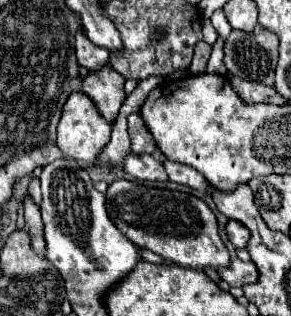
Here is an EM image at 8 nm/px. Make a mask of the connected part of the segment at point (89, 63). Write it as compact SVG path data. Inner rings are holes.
M83 31L75 35L75 41L77 41L77 61L85 69L95 71L95 69L101 69L109 61L109 51L105 47L91 43Z

